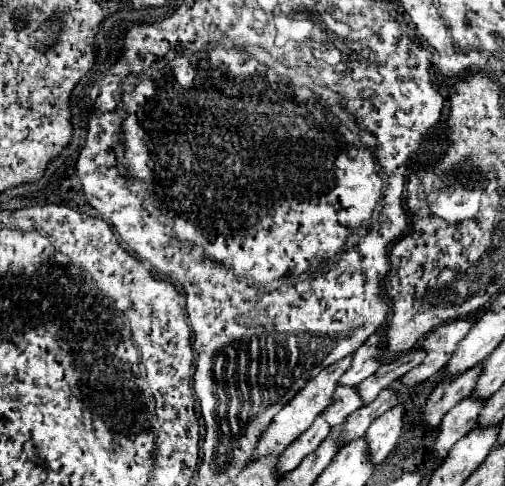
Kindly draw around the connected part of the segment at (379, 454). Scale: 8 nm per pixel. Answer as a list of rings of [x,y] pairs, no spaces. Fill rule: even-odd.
[[[396,405],[368,427],[366,437],[374,463],[382,463],[388,457],[388,453],[396,447],[404,427],[404,411],[404,405]]]

